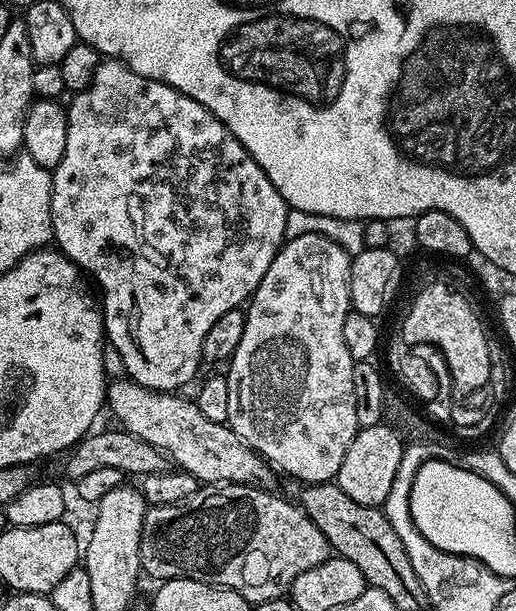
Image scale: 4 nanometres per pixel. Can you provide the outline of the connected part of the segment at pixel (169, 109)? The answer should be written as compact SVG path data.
M119 60L101 61L98 72L94 72L94 80L86 87L85 90L75 91L71 95L72 103L67 103L68 127L66 128L66 152L62 155L62 164L58 164L56 169L51 171L52 176L52 199L50 200L50 212L52 213L52 237L55 245L61 254L80 267L81 271L93 283L94 281L100 285L98 289L99 297L102 299L102 313L104 316L104 332L107 341L110 343L111 349L115 350L119 365L124 366L124 370L129 379L137 382L139 386L144 386L147 390L157 392L176 392L184 386L196 374L196 369L202 366L202 340L206 340L206 332L210 332L210 327L214 325L214 320L219 320L225 312L243 307L245 303L252 297L252 293L258 288L258 284L262 284L262 276L266 276L266 268L270 268L270 264L274 260L274 256L280 250L286 241L286 220L289 212L289 205L285 202L284 197L278 192L278 188L274 188L274 184L270 184L270 180L266 176L266 172L262 172L262 168L252 159L250 152L246 152L246 148L242 148L240 141L235 138L231 132L222 124L222 120L218 120L206 108L202 108L202 104L198 104L198 100L190 100L190 96L186 96L182 92L178 92L174 88L170 88L165 82L158 80L150 80L146 76L138 76L138 72L131 70L125 62Z

